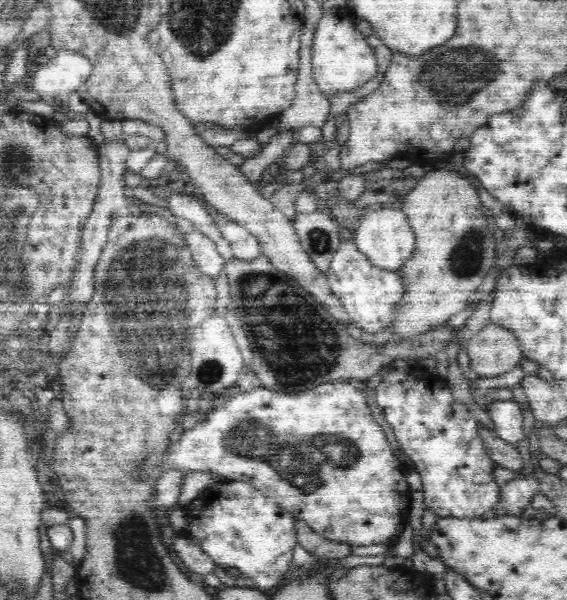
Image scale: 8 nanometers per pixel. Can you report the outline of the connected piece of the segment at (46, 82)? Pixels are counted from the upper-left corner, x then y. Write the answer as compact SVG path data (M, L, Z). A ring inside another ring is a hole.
M60 50L32 72L32 96L51 96L60 100L77 91L89 79L93 66L84 54Z

